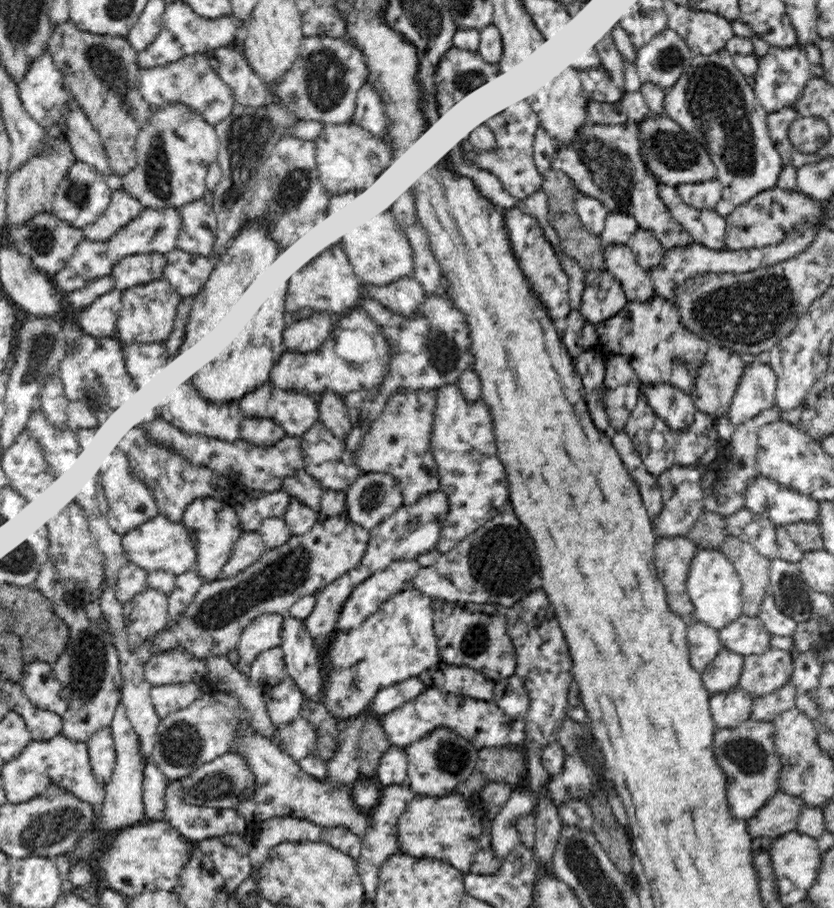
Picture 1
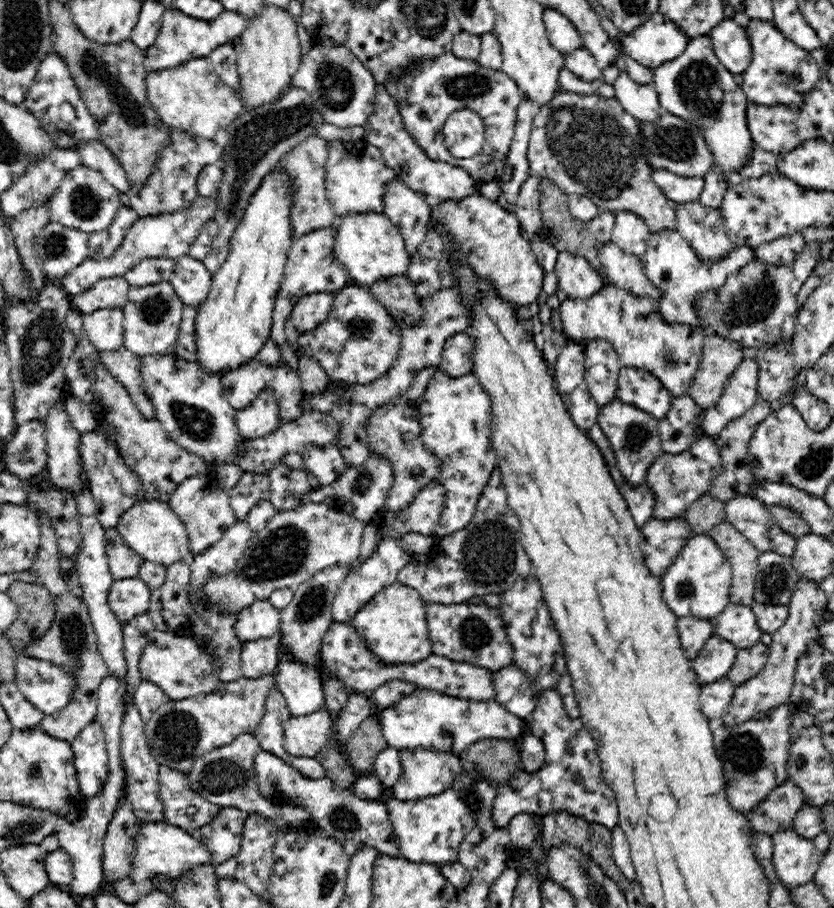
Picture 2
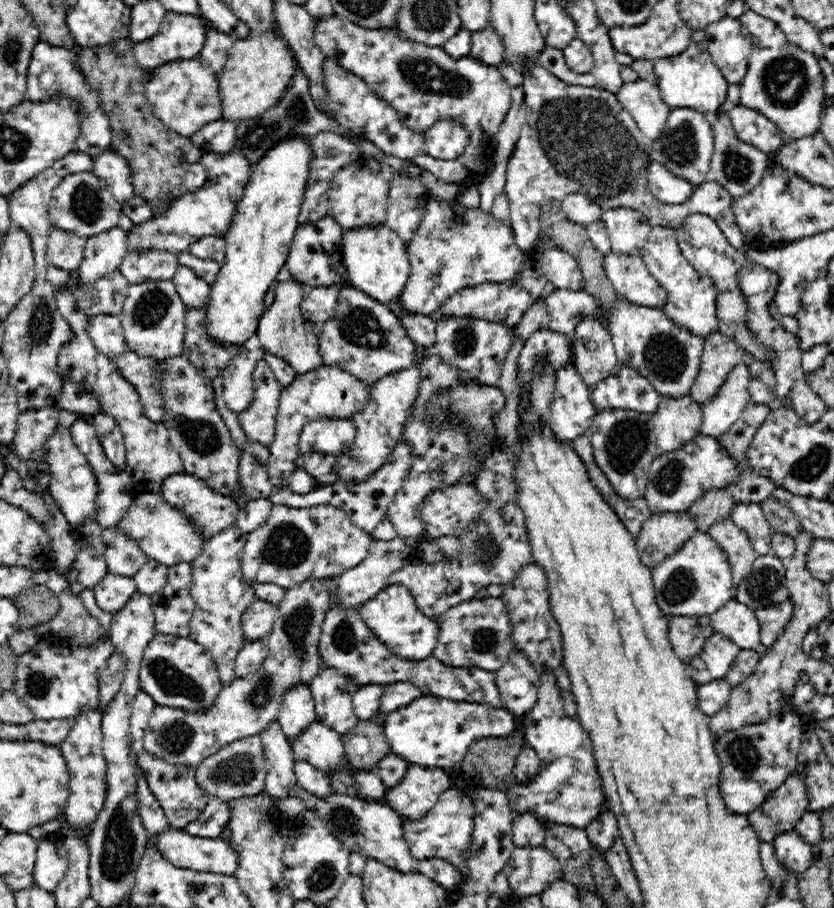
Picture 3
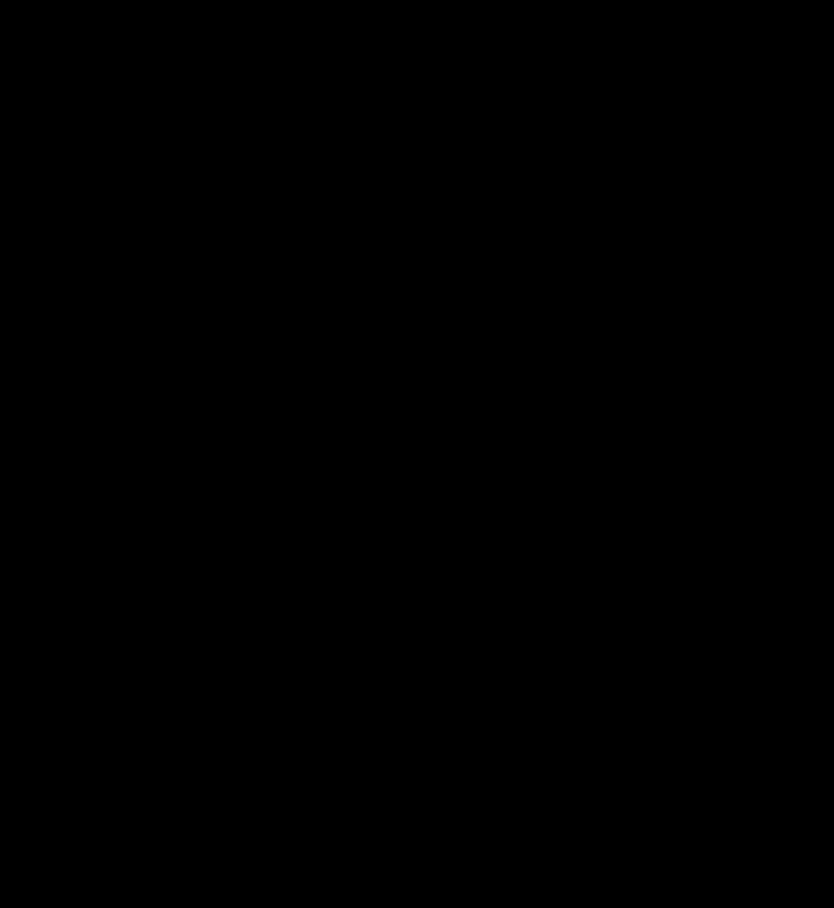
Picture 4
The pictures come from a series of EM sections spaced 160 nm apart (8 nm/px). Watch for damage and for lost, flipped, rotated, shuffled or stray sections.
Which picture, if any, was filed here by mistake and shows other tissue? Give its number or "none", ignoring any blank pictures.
none

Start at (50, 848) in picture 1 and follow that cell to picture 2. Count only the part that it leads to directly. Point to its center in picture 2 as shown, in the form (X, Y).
(4, 824)

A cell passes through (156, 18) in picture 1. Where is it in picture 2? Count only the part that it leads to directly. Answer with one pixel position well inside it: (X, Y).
(145, 32)

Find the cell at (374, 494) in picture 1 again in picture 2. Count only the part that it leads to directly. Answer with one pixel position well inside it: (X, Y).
(362, 492)

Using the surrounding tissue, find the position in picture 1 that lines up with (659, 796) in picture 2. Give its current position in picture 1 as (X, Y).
(665, 803)

